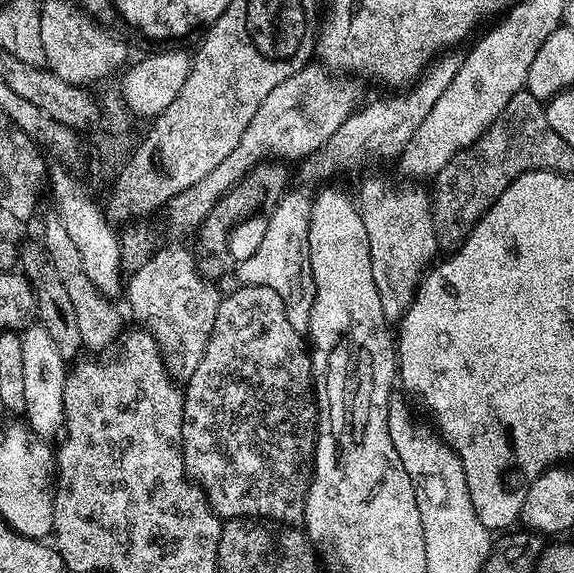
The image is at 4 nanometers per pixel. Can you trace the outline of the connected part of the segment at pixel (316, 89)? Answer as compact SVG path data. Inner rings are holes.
M311 63L272 87L256 115L252 115L252 123L248 123L248 131L240 137L236 151L227 155L224 163L219 163L207 177L171 199L168 206L171 223L178 229L197 230L218 200L263 161L281 159L286 163L298 163L328 143L332 131L336 131L336 127L340 127L340 123L363 104L361 83L350 75L328 75L325 65Z

